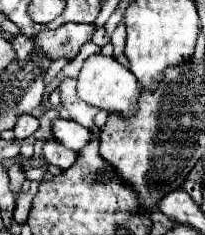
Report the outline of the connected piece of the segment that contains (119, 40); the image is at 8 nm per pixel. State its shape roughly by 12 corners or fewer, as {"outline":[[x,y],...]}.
{"outline":[[121,21],[111,33],[115,45],[115,55],[125,49],[125,23]]}

